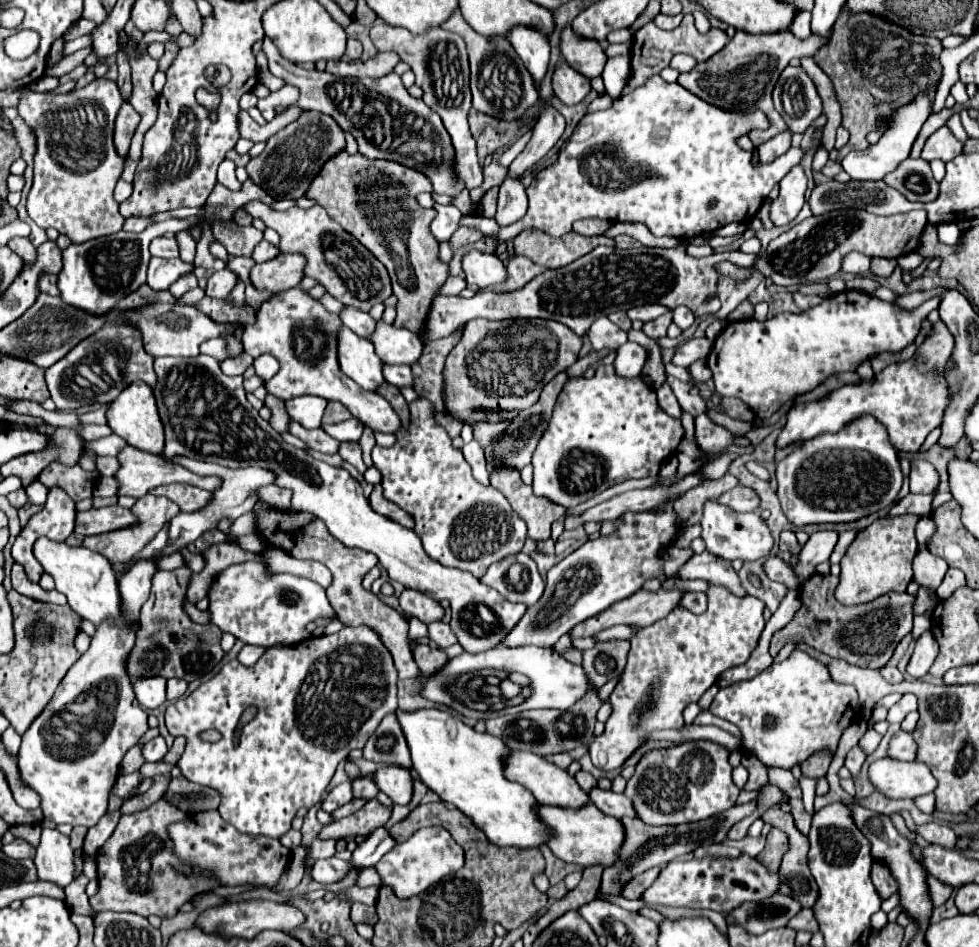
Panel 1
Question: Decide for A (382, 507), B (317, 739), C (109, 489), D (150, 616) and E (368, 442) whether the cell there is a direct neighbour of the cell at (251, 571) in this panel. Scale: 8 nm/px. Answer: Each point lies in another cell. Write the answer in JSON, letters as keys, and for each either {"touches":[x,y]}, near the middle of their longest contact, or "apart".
{"A":"apart","B":{"touches":[289,644]},"C":"apart","D":{"touches":[217,626]},"E":"apart"}

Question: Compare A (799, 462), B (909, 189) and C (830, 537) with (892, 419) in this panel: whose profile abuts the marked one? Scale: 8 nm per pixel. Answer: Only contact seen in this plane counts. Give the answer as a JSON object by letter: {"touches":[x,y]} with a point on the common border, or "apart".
{"A":{"touches":[854,421]},"B":"apart","C":"apart"}

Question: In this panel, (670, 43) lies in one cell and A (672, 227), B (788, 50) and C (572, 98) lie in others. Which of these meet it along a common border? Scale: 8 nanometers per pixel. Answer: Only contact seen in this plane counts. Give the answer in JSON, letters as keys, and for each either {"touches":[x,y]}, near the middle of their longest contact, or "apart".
{"A":{"touches":[640,85]},"B":{"touches":[715,52]},"C":"apart"}

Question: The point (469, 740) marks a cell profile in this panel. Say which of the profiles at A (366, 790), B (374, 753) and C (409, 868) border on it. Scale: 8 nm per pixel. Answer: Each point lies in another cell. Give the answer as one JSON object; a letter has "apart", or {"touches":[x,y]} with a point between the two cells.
{"A":"apart","B":{"touches":[404,738]},"C":"apart"}

